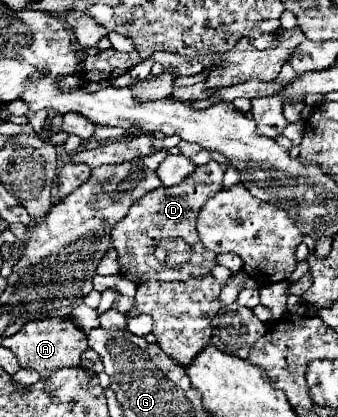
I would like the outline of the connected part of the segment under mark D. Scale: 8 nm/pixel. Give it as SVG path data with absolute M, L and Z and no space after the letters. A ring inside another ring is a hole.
M208 162L204 166L198 166L192 176L188 176L182 184L170 186L170 188L156 188L150 194L142 196L132 204L128 214L112 228L112 246L118 252L118 264L124 276L132 274L136 282L146 280L188 280L194 276L210 274L210 270L216 264L216 254L204 250L198 234L196 234L196 218L200 208L208 198L212 198L218 190L222 190L222 178L224 170L218 162ZM162 238L182 238L192 246L192 258L178 268L166 268L160 262L156 262L154 248L156 242L162 242Z

